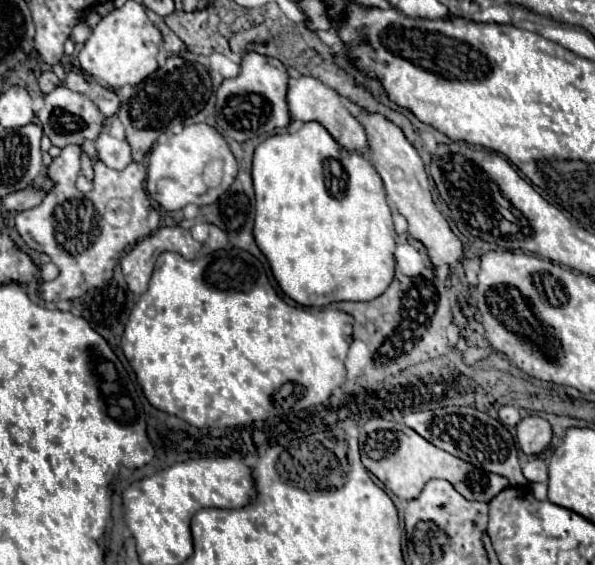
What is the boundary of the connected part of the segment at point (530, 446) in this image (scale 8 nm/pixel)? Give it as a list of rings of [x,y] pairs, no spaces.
[[[526,415],[518,423],[518,441],[520,449],[526,455],[540,455],[552,439],[552,429],[550,423],[538,415]]]

